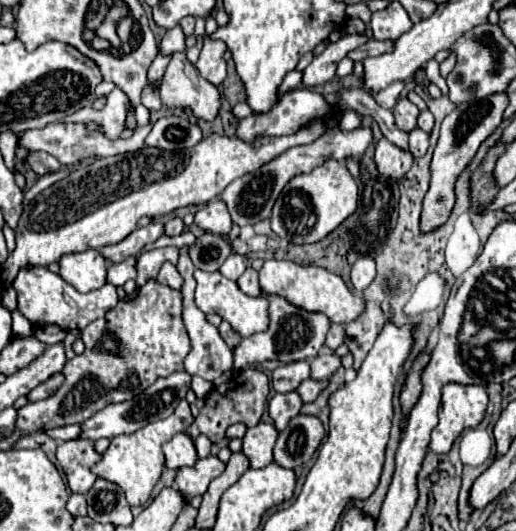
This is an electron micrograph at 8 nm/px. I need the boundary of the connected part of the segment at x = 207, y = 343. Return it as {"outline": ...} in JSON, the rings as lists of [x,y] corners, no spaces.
{"outline":[[[187,246],[181,248],[181,256],[179,256],[179,264],[177,270],[183,278],[183,286],[181,286],[181,296],[183,296],[183,324],[185,330],[191,338],[191,352],[185,358],[185,370],[189,374],[201,376],[207,382],[213,382],[215,378],[219,378],[223,372],[229,372],[233,368],[233,352],[229,350],[229,346],[223,342],[223,338],[219,336],[219,330],[207,322],[205,314],[195,306],[193,302],[193,292],[195,292],[195,278],[193,278],[193,262],[187,256]]]}

